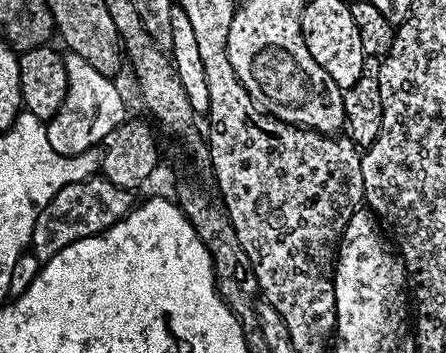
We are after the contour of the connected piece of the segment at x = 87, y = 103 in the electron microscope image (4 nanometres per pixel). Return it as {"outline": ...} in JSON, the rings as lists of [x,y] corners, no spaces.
{"outline":[[[72,53],[64,56],[67,69],[67,97],[55,113],[55,117],[46,122],[47,141],[51,141],[51,149],[60,155],[78,155],[84,151],[92,151],[123,122],[126,122],[125,99],[114,80],[108,75],[99,73],[83,57]]]}

